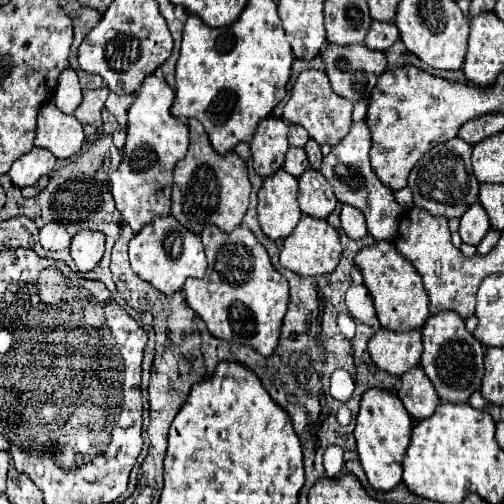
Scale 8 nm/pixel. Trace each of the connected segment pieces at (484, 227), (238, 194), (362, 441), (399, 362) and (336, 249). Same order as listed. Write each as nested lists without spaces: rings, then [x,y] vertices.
[[[475,202],[463,216],[461,216],[461,226],[459,226],[459,234],[461,240],[467,244],[477,246],[481,242],[481,238],[491,230],[491,222],[487,212],[483,210],[483,206],[479,202]]]
[[[189,118],[189,152],[183,160],[179,160],[173,168],[173,190],[171,190],[171,214],[191,232],[201,234],[207,222],[217,228],[231,232],[241,224],[247,206],[251,184],[247,178],[247,162],[237,152],[217,154],[209,142],[205,128],[199,120]]]
[[[369,388],[361,396],[357,426],[355,426],[357,454],[367,474],[367,480],[375,490],[387,492],[395,488],[397,482],[401,482],[401,462],[409,446],[411,428],[413,428],[413,420],[407,414],[403,402],[397,398],[397,394],[381,390],[381,388]]]
[[[379,328],[369,340],[371,360],[385,372],[401,376],[419,364],[423,352],[421,330],[395,332]]]
[[[303,216],[293,230],[293,234],[283,242],[281,254],[279,254],[281,266],[299,274],[299,276],[323,276],[337,268],[341,260],[341,244],[337,230],[327,220],[317,220],[311,216]]]

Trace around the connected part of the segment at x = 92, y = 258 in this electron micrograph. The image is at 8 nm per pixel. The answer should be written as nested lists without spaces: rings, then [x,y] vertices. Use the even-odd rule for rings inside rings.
[[[81,230],[73,236],[71,258],[77,264],[79,272],[91,272],[105,254],[105,238],[99,232]]]

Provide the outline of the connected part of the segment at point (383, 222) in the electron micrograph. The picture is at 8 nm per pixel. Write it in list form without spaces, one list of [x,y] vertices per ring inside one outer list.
[[[353,122],[347,136],[337,146],[333,146],[331,152],[323,158],[321,174],[333,186],[335,196],[341,204],[351,204],[365,214],[367,230],[375,240],[395,242],[397,226],[399,226],[403,209],[397,204],[393,190],[389,190],[375,176],[371,162],[369,162],[369,148],[371,148],[371,134],[369,134],[367,124],[365,122]]]

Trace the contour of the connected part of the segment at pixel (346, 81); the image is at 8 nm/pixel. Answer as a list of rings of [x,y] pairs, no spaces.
[[[327,44],[327,48],[321,52],[321,60],[325,66],[325,72],[329,76],[329,82],[335,90],[335,94],[349,98],[353,102],[367,100],[371,88],[377,82],[377,76],[387,70],[387,60],[383,52],[369,50],[365,44],[351,44],[351,46],[337,46],[337,44]]]

